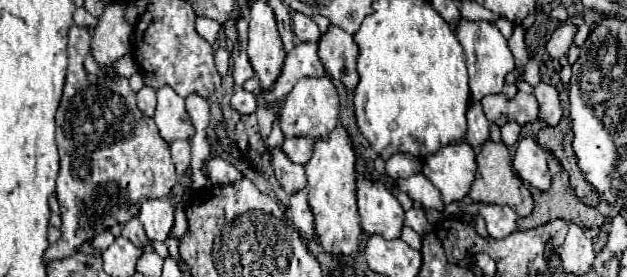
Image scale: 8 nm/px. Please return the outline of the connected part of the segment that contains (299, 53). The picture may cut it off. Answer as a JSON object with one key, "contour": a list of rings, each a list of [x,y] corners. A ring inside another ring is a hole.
{"contour":[[[299,43],[283,61],[281,75],[271,85],[271,89],[261,89],[257,93],[259,105],[275,105],[287,97],[293,85],[303,77],[323,77],[325,69],[317,55],[317,43]]]}

